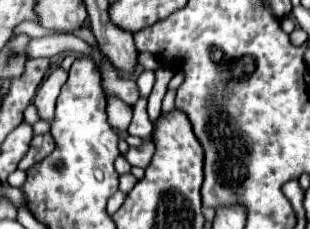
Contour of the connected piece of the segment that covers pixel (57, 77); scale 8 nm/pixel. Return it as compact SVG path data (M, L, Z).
M58 67L38 87L38 93L34 97L34 105L38 107L40 119L48 121L48 119L54 117L54 105L56 105L56 99L58 99L58 91L66 83L66 75L68 75L68 71L62 69L62 67Z

